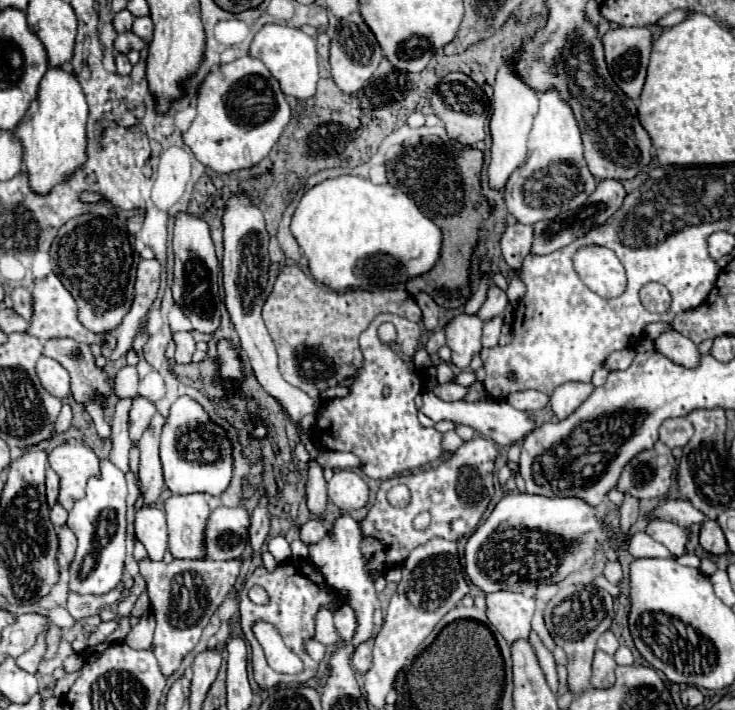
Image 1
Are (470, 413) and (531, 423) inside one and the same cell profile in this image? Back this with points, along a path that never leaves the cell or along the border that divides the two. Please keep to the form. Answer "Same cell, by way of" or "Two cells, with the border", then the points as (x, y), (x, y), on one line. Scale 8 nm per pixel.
Same cell, by way of (501, 425)

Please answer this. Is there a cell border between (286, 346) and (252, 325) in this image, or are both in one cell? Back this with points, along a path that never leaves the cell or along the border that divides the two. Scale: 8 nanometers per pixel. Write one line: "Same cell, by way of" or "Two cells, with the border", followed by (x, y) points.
Two cells, with the border (267, 296), (262, 309), (262, 317), (276, 348), (278, 369), (281, 376), (291, 386), (300, 388), (311, 398), (319, 398)

